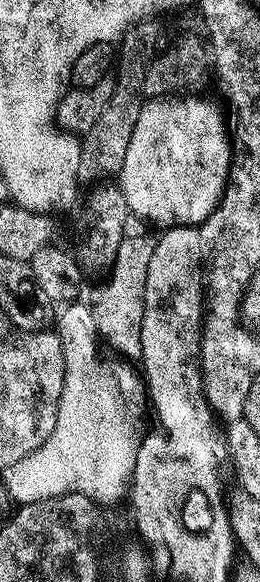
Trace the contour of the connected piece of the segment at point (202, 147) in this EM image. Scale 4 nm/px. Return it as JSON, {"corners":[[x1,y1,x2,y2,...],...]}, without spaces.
{"corners":[[187,94,151,98,144,103,141,118,137,118,137,126,133,126,133,138,129,138,129,150,125,150,123,168,117,177,130,211,151,224,160,224,163,230,176,226,198,226,207,220,223,198,233,167,231,140,227,137,222,110,211,100,183,95]]}

